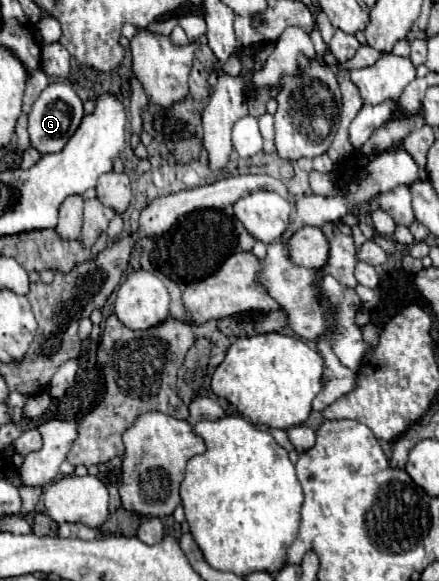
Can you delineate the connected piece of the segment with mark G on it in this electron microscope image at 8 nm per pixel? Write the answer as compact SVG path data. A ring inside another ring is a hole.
M51 82L41 96L35 100L31 112L29 112L29 138L31 146L39 150L39 154L49 154L49 152L59 152L67 144L67 140L73 136L77 130L81 118L85 116L83 112L83 102L75 94L75 90L65 84L65 82Z

